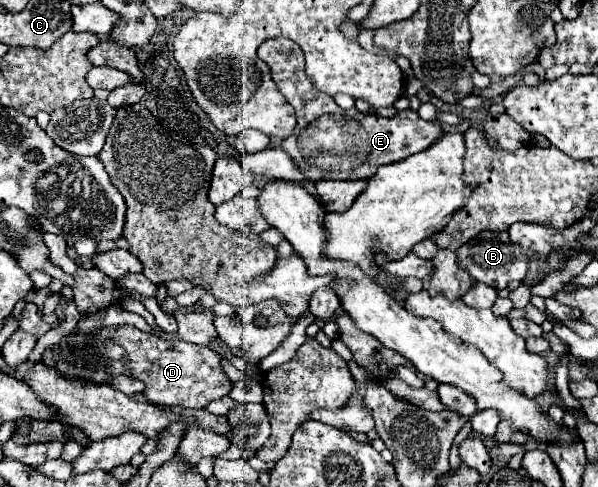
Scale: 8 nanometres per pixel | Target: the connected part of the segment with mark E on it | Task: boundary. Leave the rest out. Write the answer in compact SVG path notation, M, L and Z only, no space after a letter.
M285 37L269 39L259 47L259 59L263 59L279 91L297 111L297 127L289 137L285 137L279 147L295 161L295 165L305 171L309 181L349 181L349 179L369 179L381 165L401 161L409 155L425 151L441 139L445 133L439 123L423 121L415 111L397 111L393 117L379 117L371 113L361 113L355 107L341 109L333 97L317 91L313 83L305 77L305 57L301 47Z

